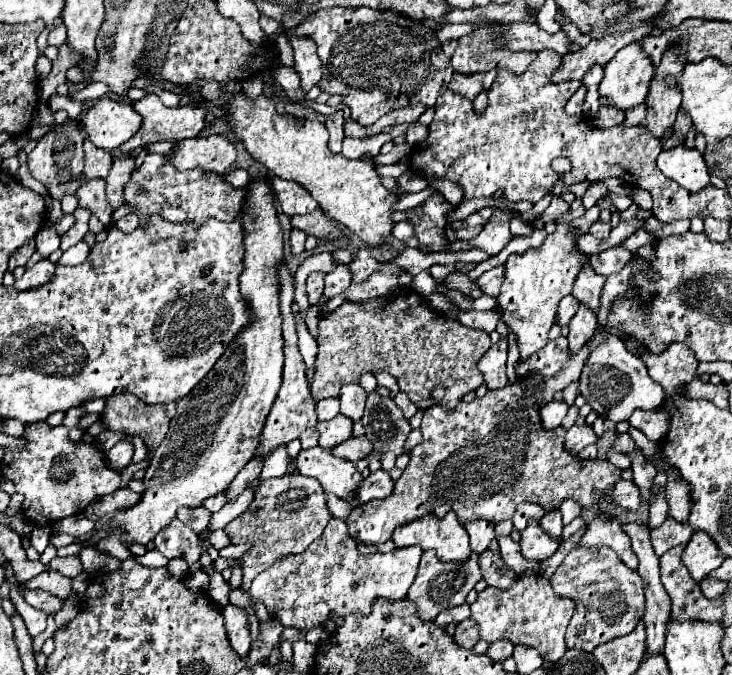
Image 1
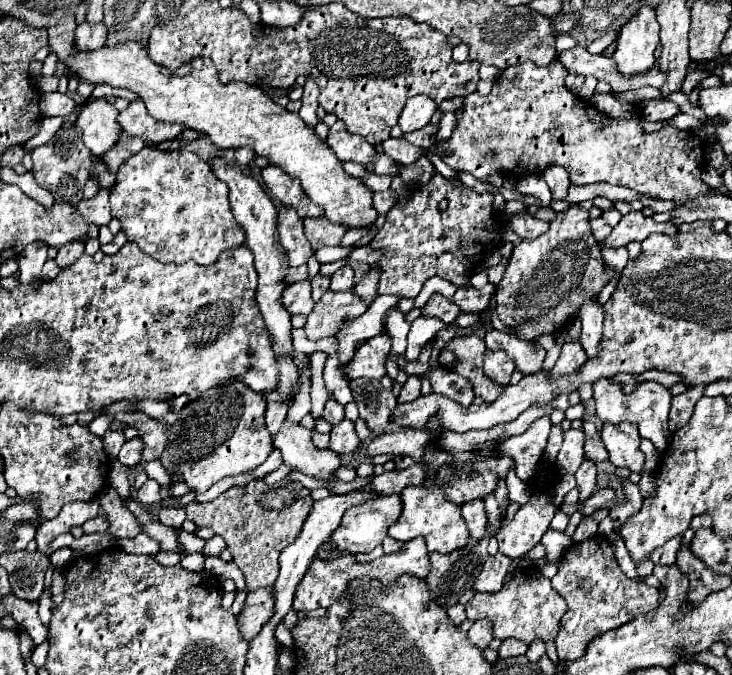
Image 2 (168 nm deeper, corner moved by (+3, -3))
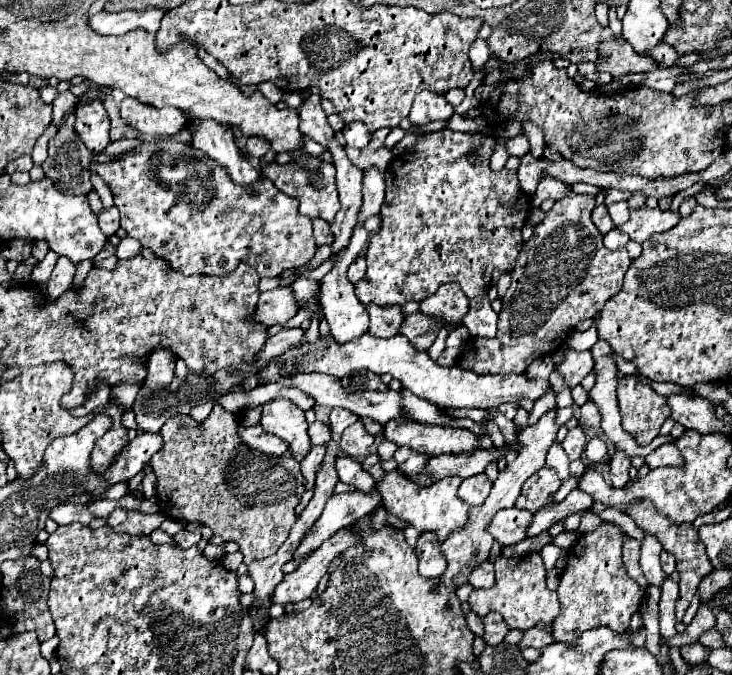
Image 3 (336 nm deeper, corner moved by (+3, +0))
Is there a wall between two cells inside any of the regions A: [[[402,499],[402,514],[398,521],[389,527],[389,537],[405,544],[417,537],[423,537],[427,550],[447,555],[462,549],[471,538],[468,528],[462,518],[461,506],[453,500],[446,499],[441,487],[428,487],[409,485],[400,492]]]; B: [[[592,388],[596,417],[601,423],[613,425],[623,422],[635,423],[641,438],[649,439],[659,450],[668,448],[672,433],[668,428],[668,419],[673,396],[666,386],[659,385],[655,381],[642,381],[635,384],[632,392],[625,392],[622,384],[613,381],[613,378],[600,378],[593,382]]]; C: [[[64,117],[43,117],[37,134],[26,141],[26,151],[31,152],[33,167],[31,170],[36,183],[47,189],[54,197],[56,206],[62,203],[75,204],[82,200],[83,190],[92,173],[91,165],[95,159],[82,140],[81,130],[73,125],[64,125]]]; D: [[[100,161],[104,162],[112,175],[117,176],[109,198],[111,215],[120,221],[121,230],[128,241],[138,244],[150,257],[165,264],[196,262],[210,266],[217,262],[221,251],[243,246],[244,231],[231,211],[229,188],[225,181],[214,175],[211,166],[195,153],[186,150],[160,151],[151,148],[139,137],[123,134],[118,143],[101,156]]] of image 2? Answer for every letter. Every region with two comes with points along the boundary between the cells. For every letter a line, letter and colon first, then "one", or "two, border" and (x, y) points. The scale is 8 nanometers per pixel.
A: one
B: one
C: two, border (61, 125), (48, 142), (35, 146), (30, 151)
D: two, border (147, 145), (127, 159), (118, 168), (117, 175)

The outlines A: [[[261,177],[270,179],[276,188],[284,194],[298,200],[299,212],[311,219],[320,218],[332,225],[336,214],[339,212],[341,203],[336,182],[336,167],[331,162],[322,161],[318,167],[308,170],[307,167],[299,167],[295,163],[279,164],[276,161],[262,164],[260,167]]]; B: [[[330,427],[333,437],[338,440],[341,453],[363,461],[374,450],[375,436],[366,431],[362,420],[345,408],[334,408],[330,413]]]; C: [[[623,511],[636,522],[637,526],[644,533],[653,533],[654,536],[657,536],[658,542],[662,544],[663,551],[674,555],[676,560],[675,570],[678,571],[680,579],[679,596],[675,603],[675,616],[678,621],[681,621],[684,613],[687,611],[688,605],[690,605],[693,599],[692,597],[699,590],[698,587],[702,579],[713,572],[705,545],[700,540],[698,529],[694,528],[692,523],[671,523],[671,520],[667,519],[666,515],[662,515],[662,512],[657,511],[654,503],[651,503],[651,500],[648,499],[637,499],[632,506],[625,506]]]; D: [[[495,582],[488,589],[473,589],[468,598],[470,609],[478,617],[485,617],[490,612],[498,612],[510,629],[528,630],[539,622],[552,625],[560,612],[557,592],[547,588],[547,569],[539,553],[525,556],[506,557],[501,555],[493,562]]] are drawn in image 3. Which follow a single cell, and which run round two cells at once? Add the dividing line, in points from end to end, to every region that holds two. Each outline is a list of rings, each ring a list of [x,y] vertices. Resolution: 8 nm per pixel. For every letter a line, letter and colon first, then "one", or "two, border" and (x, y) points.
A: one
B: two, border (359, 419), (348, 425), (337, 439)
C: one
D: one

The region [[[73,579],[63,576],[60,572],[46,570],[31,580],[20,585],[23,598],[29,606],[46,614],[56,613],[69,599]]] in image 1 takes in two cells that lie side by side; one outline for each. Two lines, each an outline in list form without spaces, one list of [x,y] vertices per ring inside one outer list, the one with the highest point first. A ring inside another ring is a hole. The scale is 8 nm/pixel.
[[[46,570],[46,572],[42,572],[42,574],[38,574],[25,584],[20,585],[20,588],[21,590],[25,588],[45,590],[59,600],[65,601],[71,595],[72,582],[73,579],[63,576],[60,572]]]
[[[22,589],[23,598],[29,606],[33,606],[37,610],[41,610],[46,614],[56,613],[65,604],[64,600],[59,600],[59,598],[52,596],[50,592],[45,592],[45,590]]]

